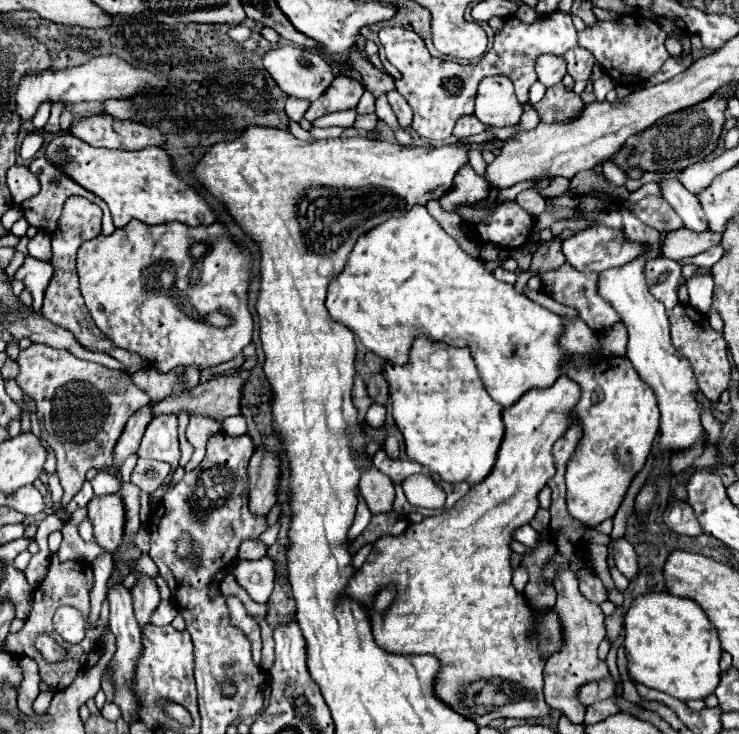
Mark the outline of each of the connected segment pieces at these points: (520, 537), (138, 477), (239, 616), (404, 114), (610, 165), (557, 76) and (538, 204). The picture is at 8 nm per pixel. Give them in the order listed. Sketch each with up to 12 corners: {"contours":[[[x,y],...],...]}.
{"contours":[[[521,526],[513,536],[517,542],[539,548],[539,534],[529,526]],[[139,458],[131,482],[153,494],[167,478],[169,464]],[[227,598],[231,624],[251,642],[253,662],[261,660],[259,624],[239,598]],[[397,90],[387,100],[403,128],[411,124],[411,108]],[[615,162],[603,166],[603,174],[615,186],[625,184],[627,174]],[[541,54],[535,72],[543,86],[555,86],[565,76],[561,56]],[[537,186],[517,194],[515,201],[533,216],[545,211]]]}

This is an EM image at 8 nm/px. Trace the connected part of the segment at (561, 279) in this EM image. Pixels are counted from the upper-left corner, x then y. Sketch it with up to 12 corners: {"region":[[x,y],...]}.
{"region":[[563,264],[541,276],[543,292],[571,306],[591,330],[619,322],[597,294],[597,274]]}

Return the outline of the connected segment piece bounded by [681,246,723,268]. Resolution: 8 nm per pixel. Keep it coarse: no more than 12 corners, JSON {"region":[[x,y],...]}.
{"region":[[713,246],[683,264],[711,268],[723,256],[723,246]]}

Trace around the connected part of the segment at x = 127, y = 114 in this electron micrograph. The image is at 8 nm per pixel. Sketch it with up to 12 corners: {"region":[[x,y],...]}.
{"region":[[107,100],[103,112],[117,120],[133,120],[131,104]]}

